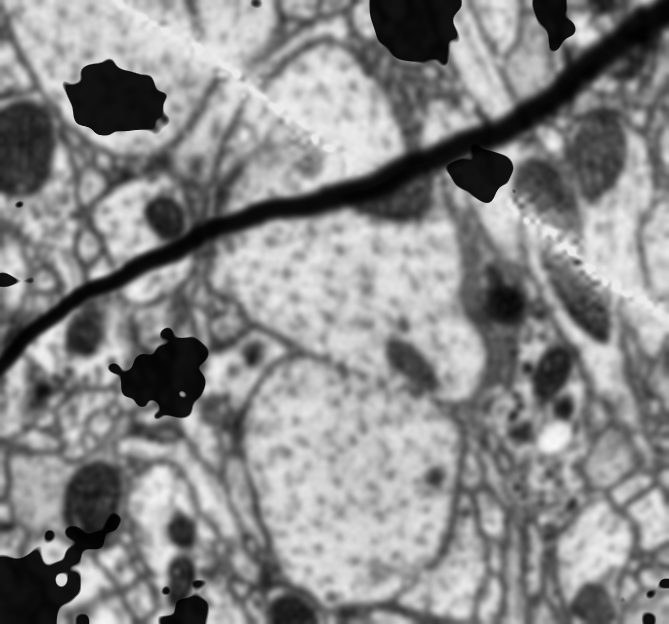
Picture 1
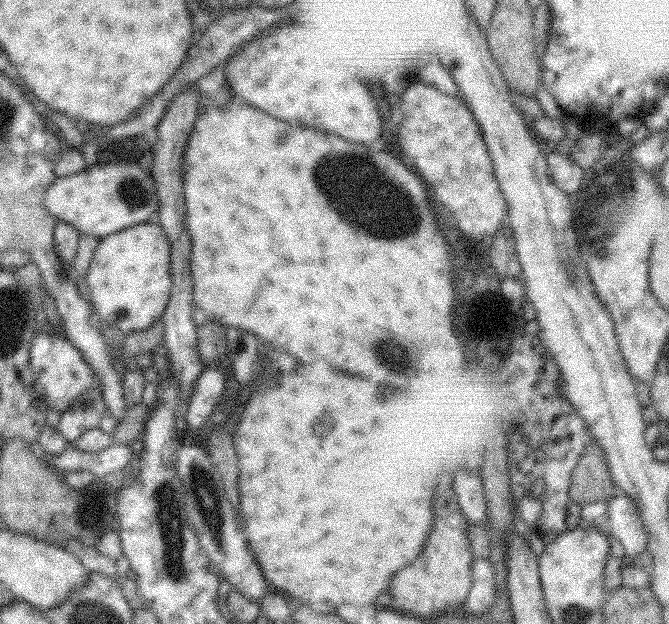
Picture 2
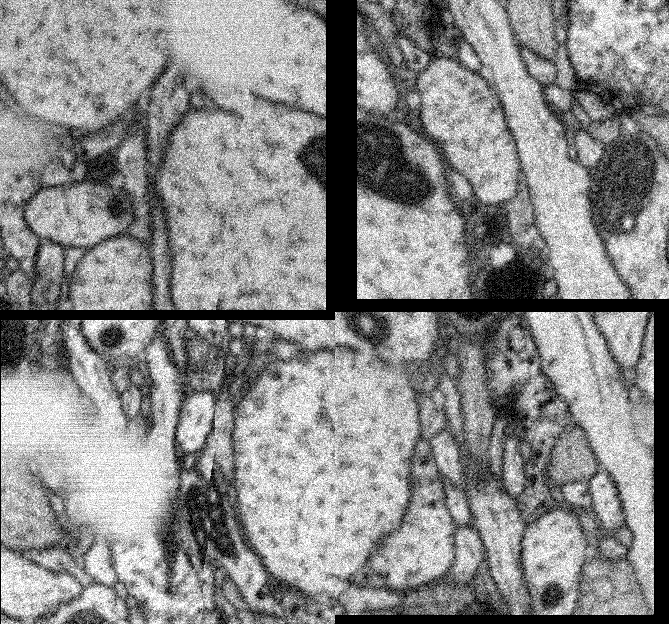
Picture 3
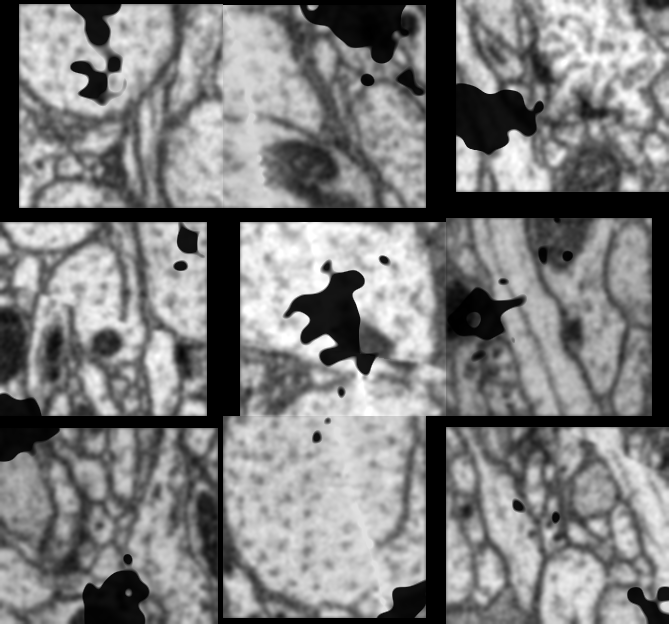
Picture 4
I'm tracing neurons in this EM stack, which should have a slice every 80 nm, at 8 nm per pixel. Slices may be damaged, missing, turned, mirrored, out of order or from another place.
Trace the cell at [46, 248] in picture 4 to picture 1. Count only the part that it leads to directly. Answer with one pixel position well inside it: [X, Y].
[146, 213]

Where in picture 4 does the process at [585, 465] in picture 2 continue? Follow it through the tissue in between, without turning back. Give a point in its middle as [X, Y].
[594, 494]

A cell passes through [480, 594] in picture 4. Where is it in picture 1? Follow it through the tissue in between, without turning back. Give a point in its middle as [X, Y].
[490, 600]

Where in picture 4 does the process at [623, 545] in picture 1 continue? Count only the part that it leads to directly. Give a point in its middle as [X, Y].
[573, 580]

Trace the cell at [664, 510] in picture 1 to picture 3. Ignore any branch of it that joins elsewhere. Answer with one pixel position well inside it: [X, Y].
[606, 501]

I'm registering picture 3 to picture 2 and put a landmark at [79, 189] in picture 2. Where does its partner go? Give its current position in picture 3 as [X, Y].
[68, 201]

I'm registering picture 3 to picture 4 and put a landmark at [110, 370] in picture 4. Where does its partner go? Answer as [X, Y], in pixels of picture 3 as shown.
[109, 366]

